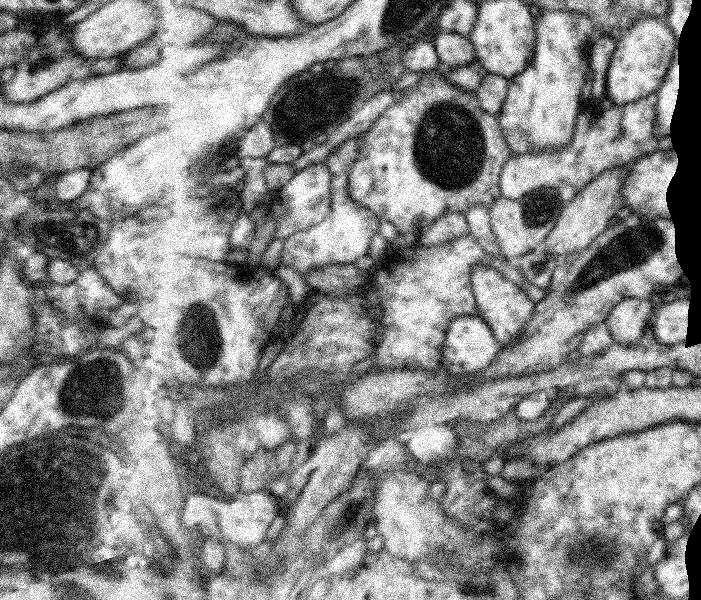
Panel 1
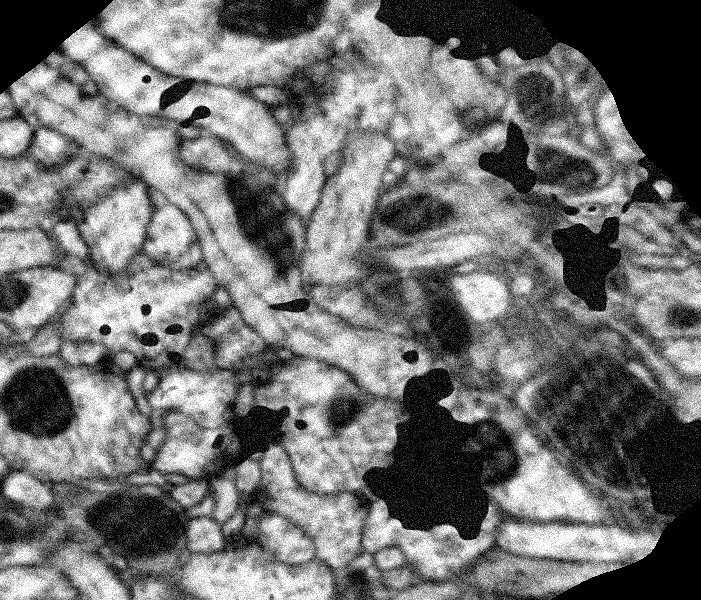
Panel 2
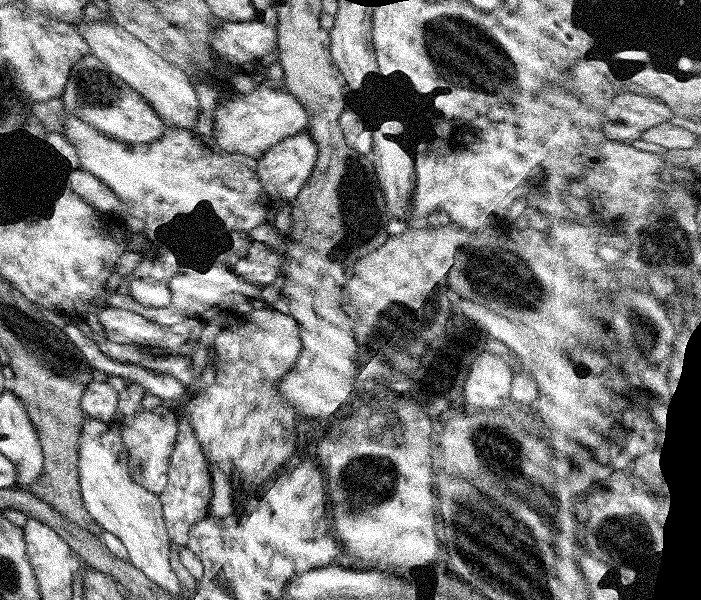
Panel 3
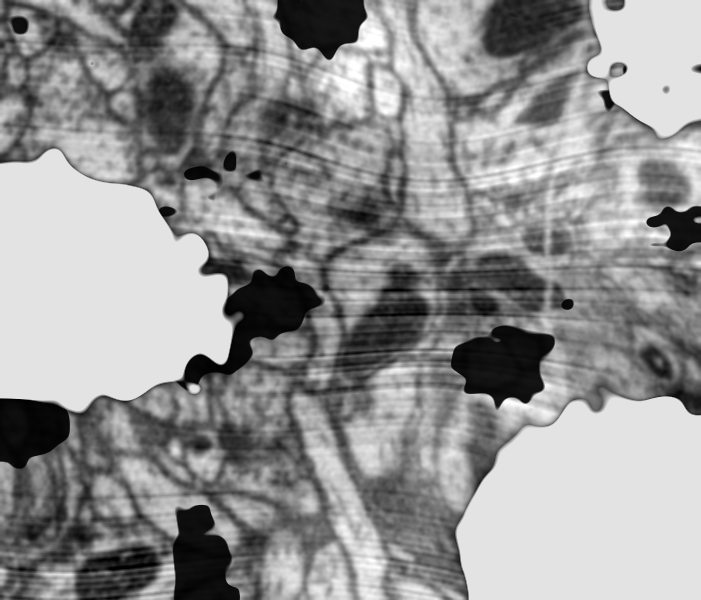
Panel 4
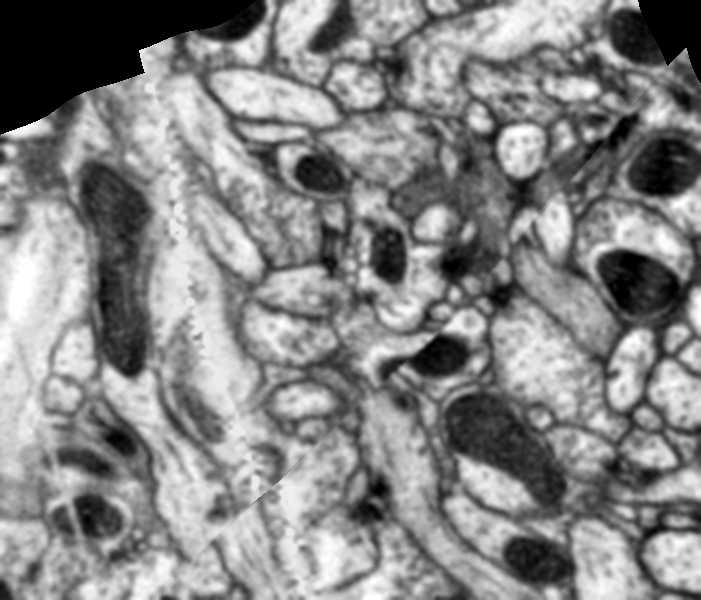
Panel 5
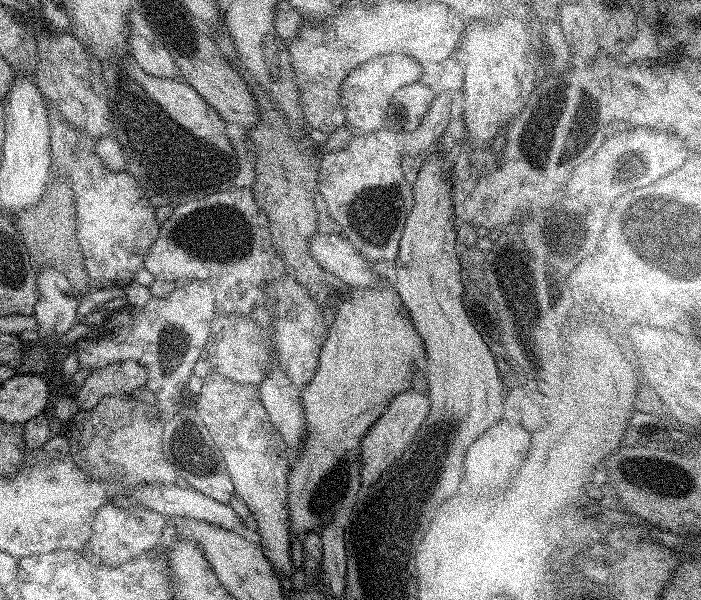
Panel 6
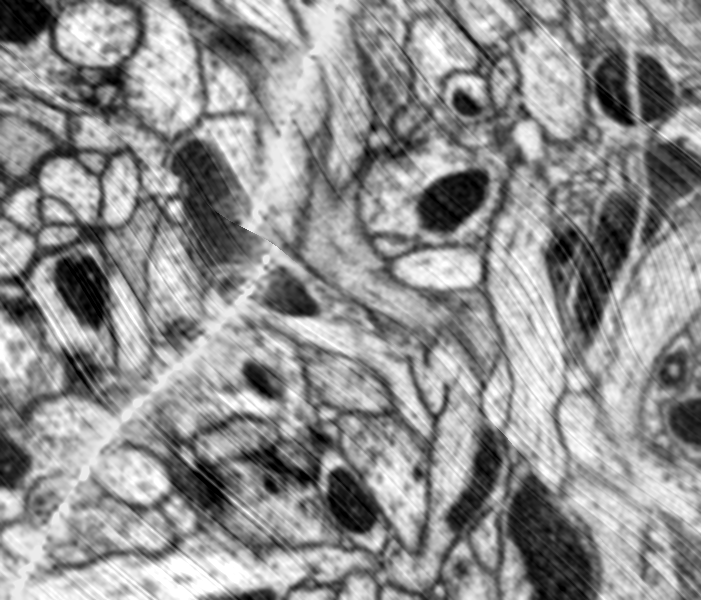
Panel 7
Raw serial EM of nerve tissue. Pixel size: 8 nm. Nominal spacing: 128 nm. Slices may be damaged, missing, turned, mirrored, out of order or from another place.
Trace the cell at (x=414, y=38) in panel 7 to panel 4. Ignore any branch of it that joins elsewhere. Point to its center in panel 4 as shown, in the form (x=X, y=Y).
(x=341, y=85)

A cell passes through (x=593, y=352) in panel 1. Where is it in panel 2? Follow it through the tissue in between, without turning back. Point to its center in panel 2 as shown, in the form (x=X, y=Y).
(x=50, y=148)

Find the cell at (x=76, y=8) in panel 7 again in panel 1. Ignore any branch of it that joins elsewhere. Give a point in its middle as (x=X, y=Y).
(x=643, y=53)

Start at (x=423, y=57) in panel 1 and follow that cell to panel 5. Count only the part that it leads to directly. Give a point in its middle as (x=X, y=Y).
(x=639, y=265)

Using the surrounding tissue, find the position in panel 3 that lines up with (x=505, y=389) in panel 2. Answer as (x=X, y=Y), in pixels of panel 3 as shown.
(x=432, y=449)

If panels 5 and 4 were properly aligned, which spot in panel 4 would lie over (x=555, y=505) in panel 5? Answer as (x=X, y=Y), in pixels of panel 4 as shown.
(x=145, y=13)

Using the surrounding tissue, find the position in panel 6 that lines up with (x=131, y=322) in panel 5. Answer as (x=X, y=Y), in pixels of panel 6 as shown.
(x=424, y=443)

